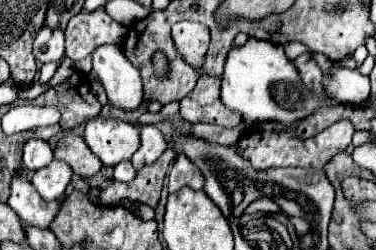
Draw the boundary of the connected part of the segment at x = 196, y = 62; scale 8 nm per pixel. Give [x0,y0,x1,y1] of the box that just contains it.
[171,22,209,68]

